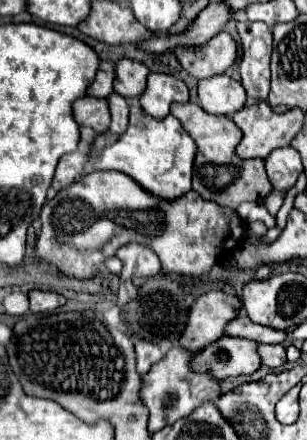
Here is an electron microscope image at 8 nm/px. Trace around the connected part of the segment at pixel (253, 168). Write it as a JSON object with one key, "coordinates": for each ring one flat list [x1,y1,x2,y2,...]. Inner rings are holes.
{"coordinates":[[173,103,171,115,175,115,183,129,197,145,197,155,193,163,193,191,197,191,205,201,213,201,221,207,237,209,243,201,263,201,273,189,263,159,239,159,235,147,241,141,241,131,231,117,211,115,193,103]]}

